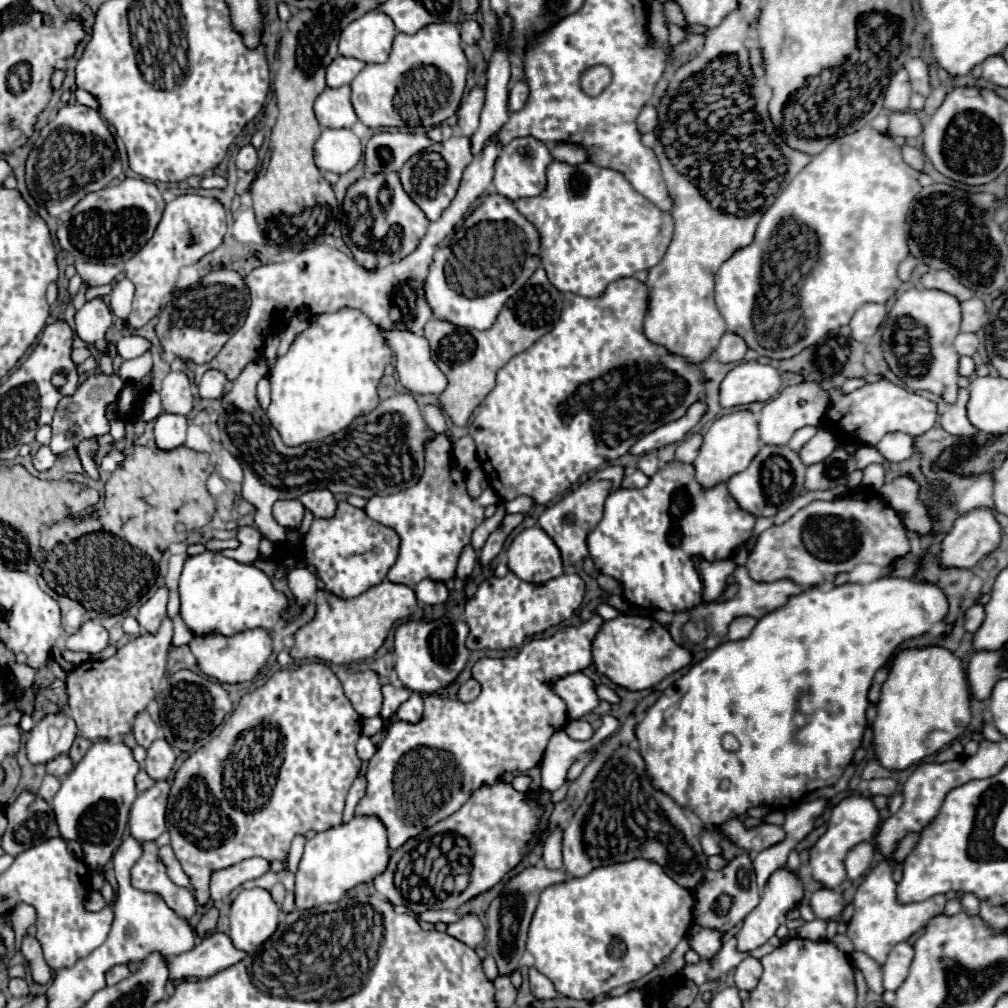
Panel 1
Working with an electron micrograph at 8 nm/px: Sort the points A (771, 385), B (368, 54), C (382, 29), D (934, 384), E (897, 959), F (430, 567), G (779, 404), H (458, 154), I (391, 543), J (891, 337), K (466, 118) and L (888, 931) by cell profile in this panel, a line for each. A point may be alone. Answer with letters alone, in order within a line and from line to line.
A
B C
D J
E
F
G
H
I
K
L

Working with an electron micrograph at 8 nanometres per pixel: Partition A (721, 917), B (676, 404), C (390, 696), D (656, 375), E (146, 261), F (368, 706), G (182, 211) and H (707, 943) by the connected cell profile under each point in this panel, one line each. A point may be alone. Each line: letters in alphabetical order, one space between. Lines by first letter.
A
B D
C
E G
F
H

